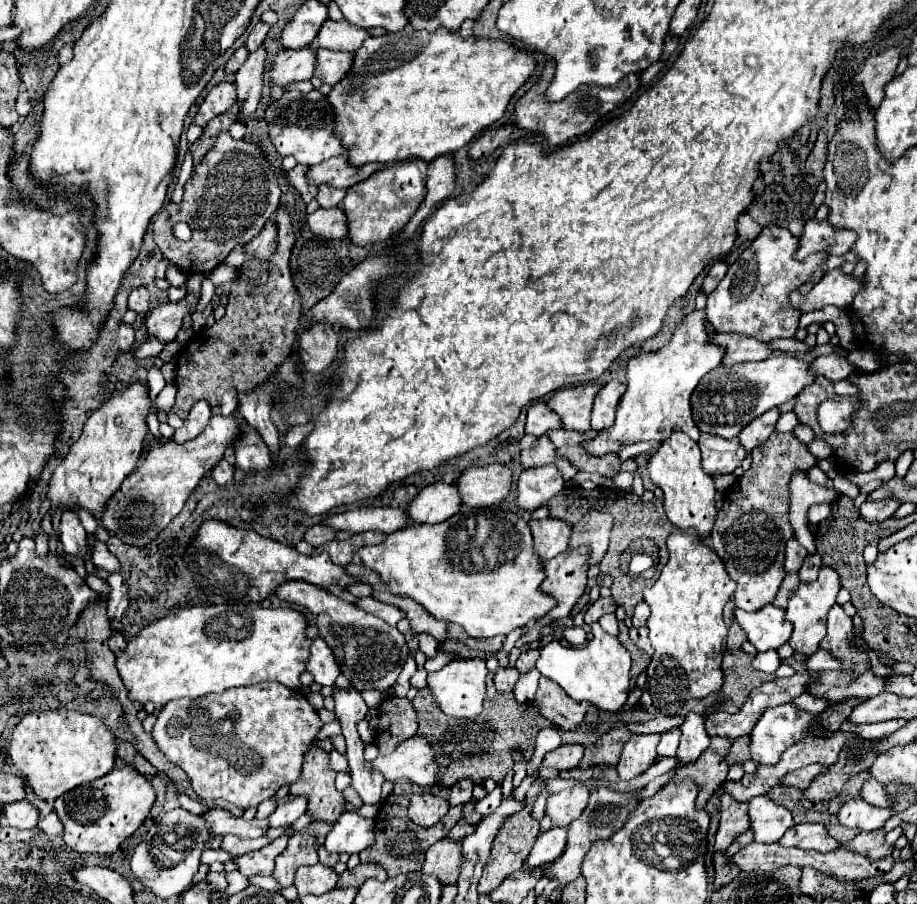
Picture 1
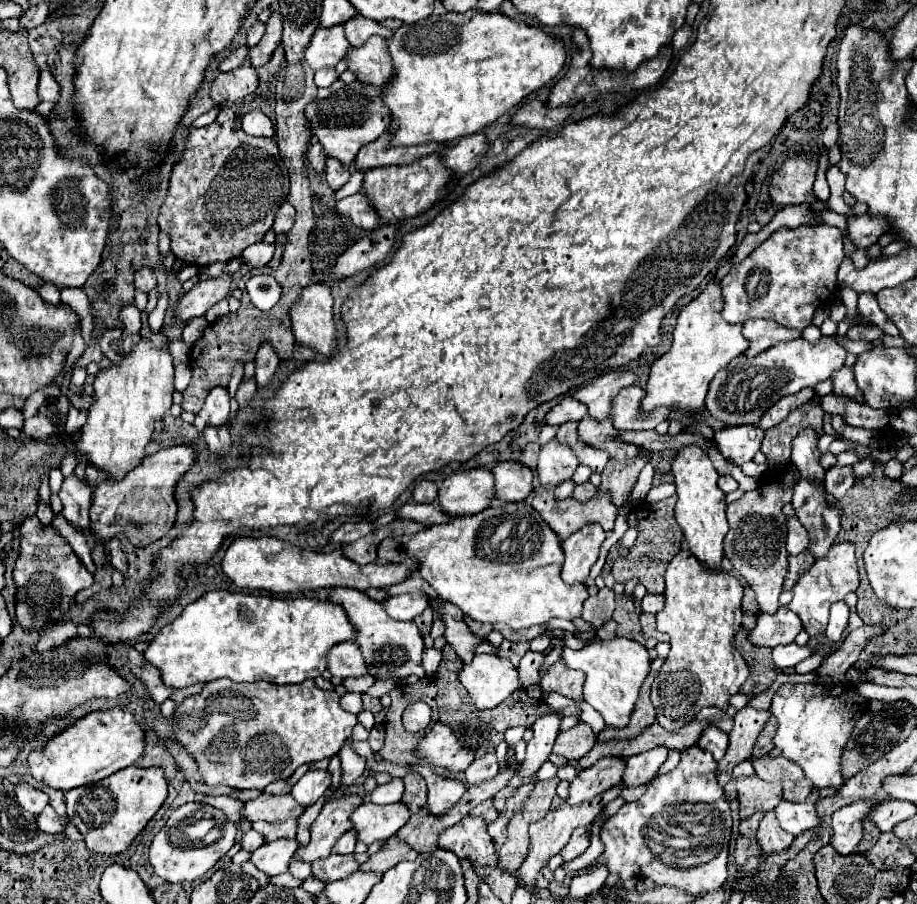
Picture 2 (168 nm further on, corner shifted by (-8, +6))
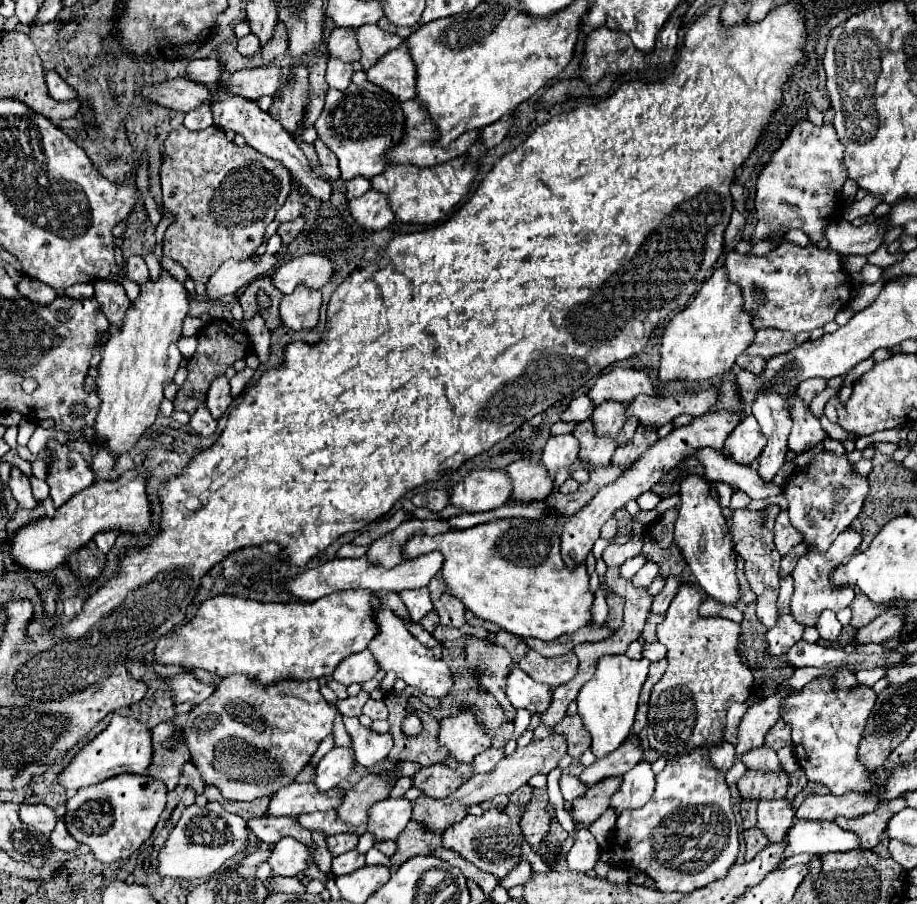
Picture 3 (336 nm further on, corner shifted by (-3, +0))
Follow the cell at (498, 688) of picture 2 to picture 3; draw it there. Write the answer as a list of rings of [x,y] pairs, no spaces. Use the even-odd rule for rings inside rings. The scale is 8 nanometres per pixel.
[[[514,665],[506,677],[506,697],[516,709],[524,707],[540,715],[550,705],[550,693],[552,689],[548,685],[536,683],[518,665]]]

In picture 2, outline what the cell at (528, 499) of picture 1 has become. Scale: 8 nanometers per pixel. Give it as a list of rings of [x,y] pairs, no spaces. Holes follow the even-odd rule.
[[[551,439],[547,445],[541,447],[539,463],[537,463],[537,477],[541,485],[559,485],[565,479],[571,479],[579,461],[567,443],[559,443]]]

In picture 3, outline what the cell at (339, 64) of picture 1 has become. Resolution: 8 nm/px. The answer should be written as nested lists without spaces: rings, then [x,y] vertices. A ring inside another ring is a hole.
[[[402,45],[366,69],[366,79],[398,101],[410,101],[414,97],[414,65],[410,65],[410,55]]]

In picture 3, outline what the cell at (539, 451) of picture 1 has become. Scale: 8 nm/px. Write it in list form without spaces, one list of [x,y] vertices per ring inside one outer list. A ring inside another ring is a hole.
[[[582,421],[576,425],[572,435],[580,441],[580,453],[578,459],[588,463],[588,467],[602,467],[610,463],[610,457],[618,445],[614,445],[614,439],[610,437],[596,437],[592,429],[592,421]]]

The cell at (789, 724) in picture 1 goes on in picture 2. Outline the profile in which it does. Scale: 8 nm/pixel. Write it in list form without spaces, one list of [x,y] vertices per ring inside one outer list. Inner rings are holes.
[[[785,683],[779,687],[771,703],[771,713],[779,721],[773,743],[781,749],[783,757],[791,759],[805,771],[815,787],[841,789],[845,783],[839,767],[841,753],[863,711],[867,711],[867,699],[857,693],[853,683],[843,687]]]

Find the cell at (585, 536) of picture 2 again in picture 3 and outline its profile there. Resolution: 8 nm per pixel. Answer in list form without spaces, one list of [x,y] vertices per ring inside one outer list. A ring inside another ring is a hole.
[[[716,411],[716,413],[708,413],[702,417],[696,417],[690,425],[674,429],[668,437],[656,441],[656,445],[652,445],[626,473],[622,473],[614,483],[606,485],[602,491],[598,491],[598,495],[590,501],[590,505],[586,505],[586,509],[578,511],[578,515],[570,517],[570,521],[562,527],[562,535],[560,535],[560,551],[562,551],[562,559],[566,563],[566,567],[574,569],[582,563],[586,563],[586,557],[592,551],[592,545],[596,543],[596,539],[600,537],[600,529],[602,525],[622,507],[626,507],[628,501],[636,499],[638,495],[642,495],[644,491],[650,491],[652,485],[656,485],[660,481],[660,477],[676,467],[682,459],[690,457],[694,453],[694,449],[700,447],[714,447],[718,451],[722,451],[722,445],[726,441],[726,437],[732,433],[732,429],[740,423],[740,417],[736,411]]]

